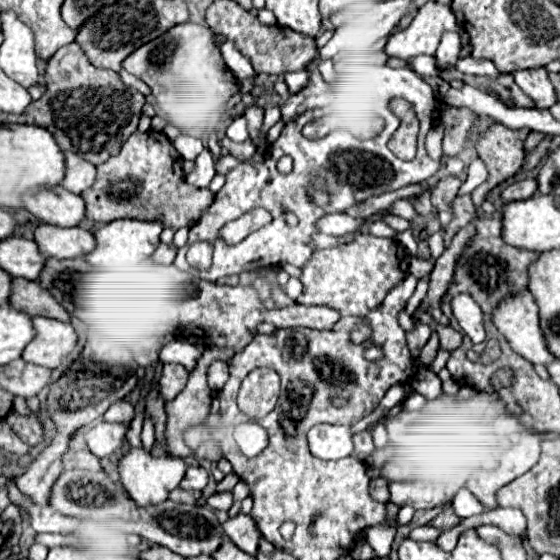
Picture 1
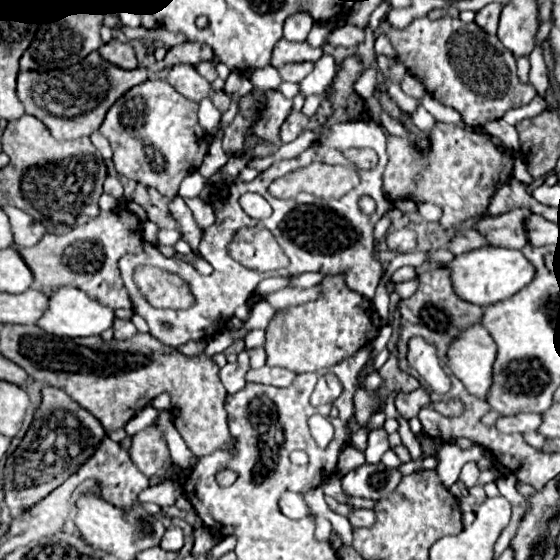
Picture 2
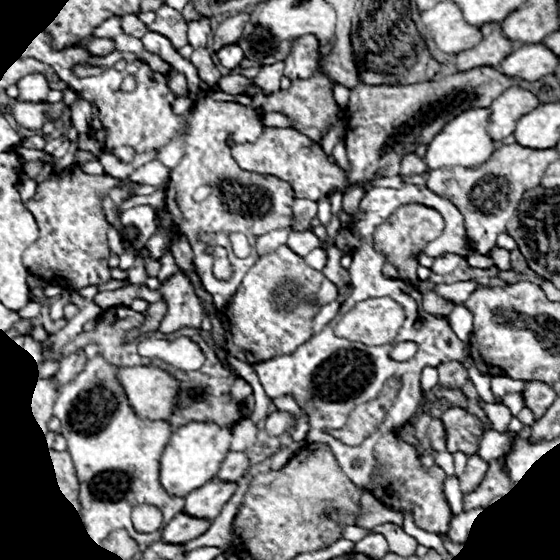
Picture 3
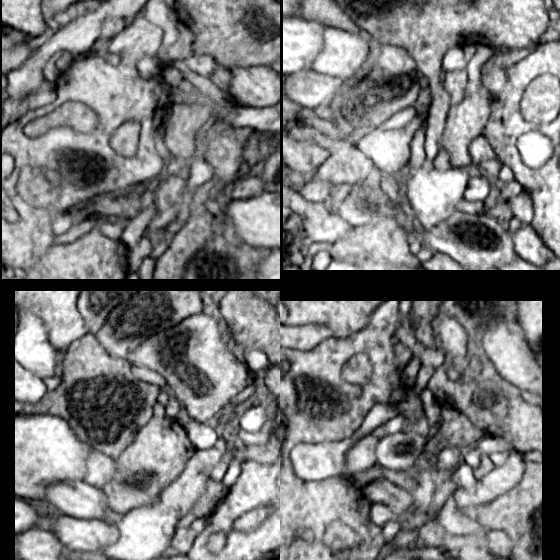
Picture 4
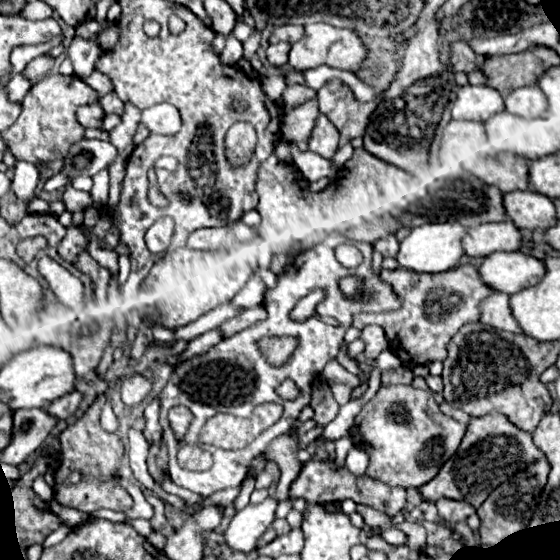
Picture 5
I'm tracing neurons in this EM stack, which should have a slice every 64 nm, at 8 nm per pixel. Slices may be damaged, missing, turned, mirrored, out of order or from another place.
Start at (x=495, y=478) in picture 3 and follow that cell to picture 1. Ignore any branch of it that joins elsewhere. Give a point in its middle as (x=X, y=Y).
(x=329, y=3)

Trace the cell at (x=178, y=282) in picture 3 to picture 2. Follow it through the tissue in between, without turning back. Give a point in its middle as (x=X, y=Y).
(x=395, y=378)

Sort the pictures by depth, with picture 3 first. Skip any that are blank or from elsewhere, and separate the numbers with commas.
3, 2, 5, 1, 4

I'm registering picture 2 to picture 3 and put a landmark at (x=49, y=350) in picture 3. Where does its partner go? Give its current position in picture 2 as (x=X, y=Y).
(x=509, y=451)

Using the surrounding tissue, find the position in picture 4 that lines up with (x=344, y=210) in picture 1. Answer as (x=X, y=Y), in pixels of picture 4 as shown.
(x=66, y=208)

